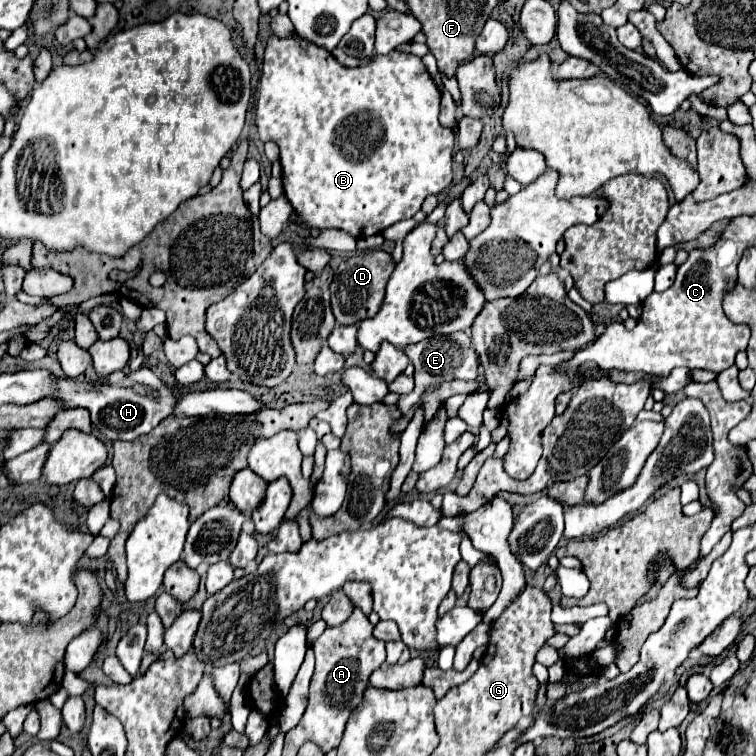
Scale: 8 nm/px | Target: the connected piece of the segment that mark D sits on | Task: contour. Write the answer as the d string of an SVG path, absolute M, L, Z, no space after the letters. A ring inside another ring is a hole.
M373 250L367 254L361 252L341 262L331 282L331 308L333 308L335 320L339 324L359 324L359 320L375 316L377 310L381 308L385 286L393 268L395 268L395 262L383 250Z

